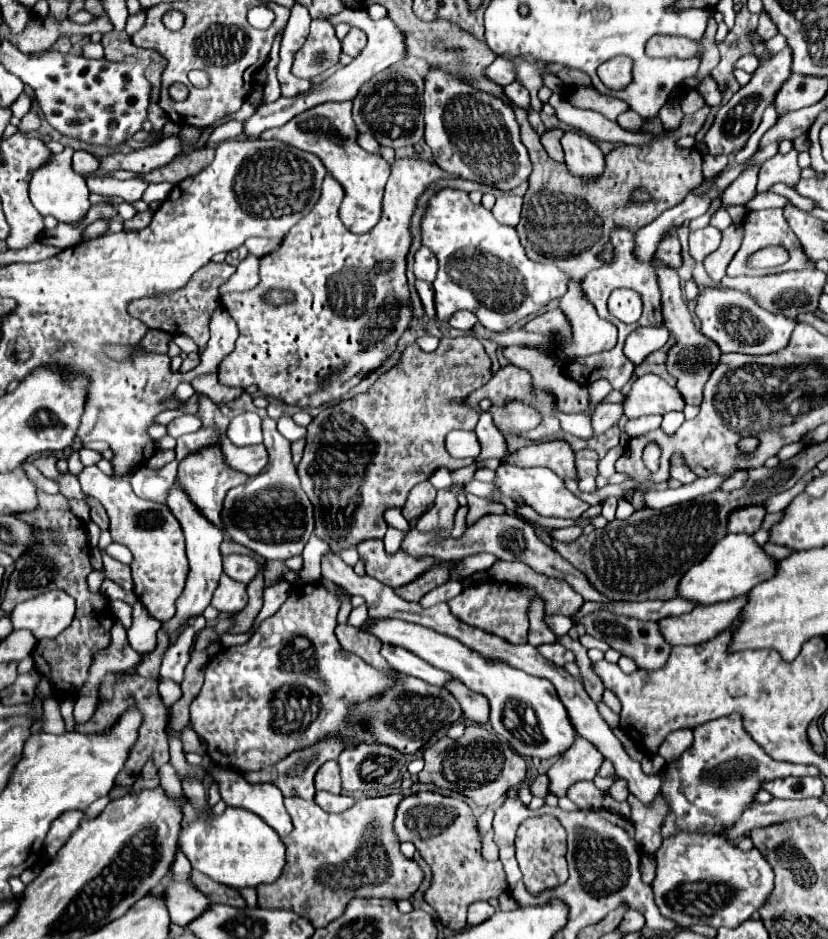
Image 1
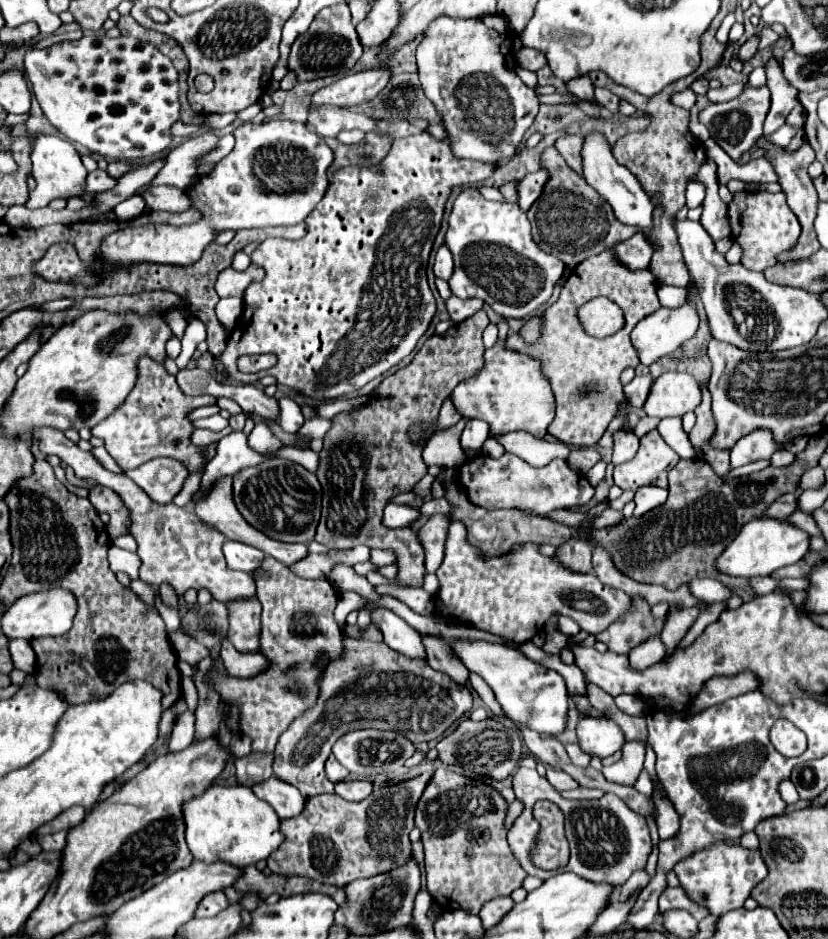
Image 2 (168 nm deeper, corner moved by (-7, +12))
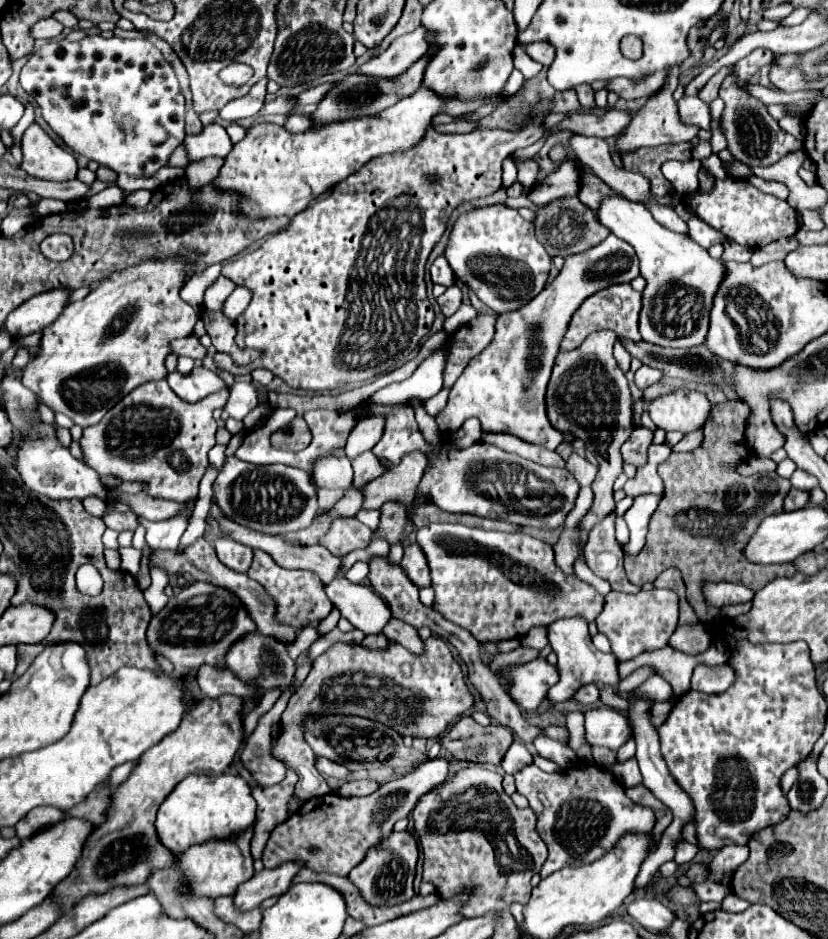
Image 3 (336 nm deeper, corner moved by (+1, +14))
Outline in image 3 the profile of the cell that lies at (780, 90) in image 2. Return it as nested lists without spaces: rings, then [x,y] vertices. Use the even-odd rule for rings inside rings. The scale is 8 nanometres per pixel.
[[[785,116],[778,120],[778,124],[786,132],[789,132],[791,135],[796,137],[799,141],[804,140],[803,135],[803,122],[800,118],[793,118]]]

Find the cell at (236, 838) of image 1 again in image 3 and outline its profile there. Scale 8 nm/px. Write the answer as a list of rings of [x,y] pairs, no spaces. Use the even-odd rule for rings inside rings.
[[[188,775],[160,805],[156,831],[160,833],[160,841],[164,841],[168,849],[172,849],[176,855],[182,855],[196,843],[238,837],[256,821],[256,809],[258,805],[252,797],[250,785],[242,777]]]

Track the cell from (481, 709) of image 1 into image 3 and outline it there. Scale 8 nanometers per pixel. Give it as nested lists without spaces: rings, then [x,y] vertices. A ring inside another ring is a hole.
[[[390,621],[390,625],[384,627],[384,635],[388,639],[394,639],[398,641],[400,645],[404,645],[408,651],[416,653],[416,655],[424,655],[424,641],[420,639],[418,635],[418,629],[414,629],[412,625],[408,623],[402,623],[402,621]]]

